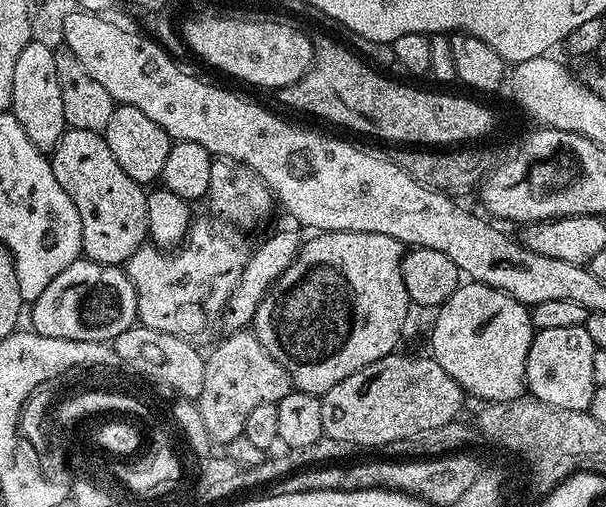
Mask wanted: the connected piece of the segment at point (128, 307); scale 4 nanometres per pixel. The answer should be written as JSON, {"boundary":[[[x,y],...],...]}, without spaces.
{"boundary":[[[83,256],[78,261],[68,264],[44,292],[40,292],[38,299],[32,303],[28,310],[28,322],[35,334],[52,336],[53,338],[67,338],[68,340],[88,340],[89,342],[113,343],[120,332],[128,332],[138,322],[138,309],[136,308],[135,289],[128,280],[122,266],[105,266],[99,262],[92,262]]]}

